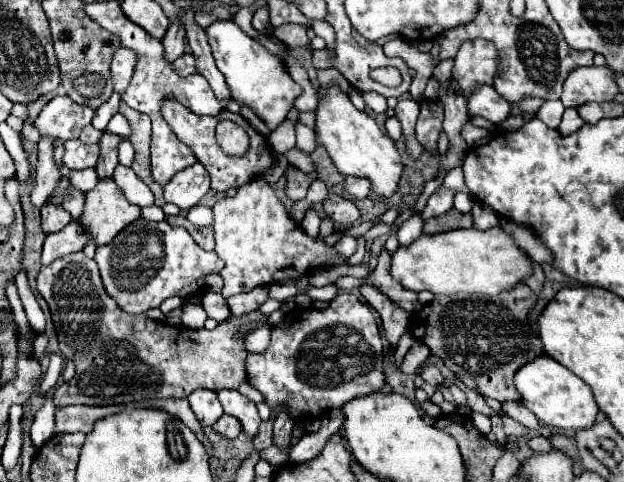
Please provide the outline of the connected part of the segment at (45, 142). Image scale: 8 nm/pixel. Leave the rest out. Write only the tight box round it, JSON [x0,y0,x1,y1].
[31,136,61,206]

